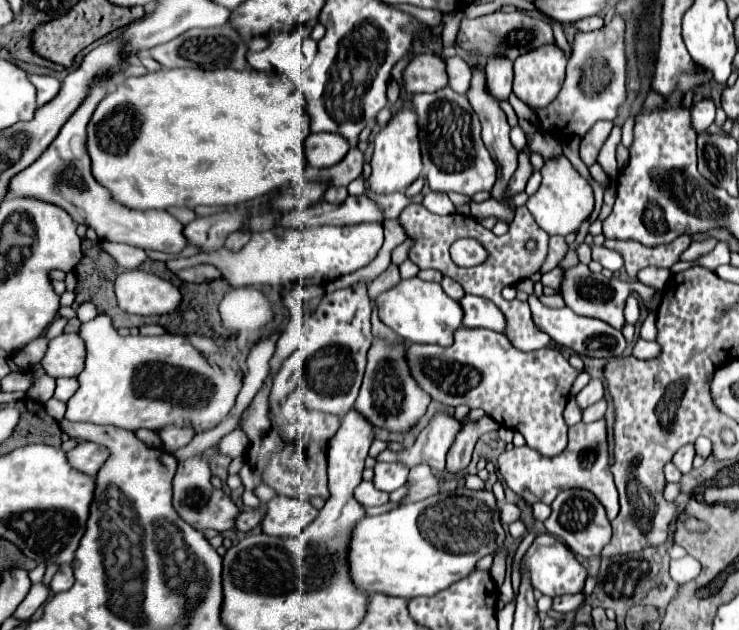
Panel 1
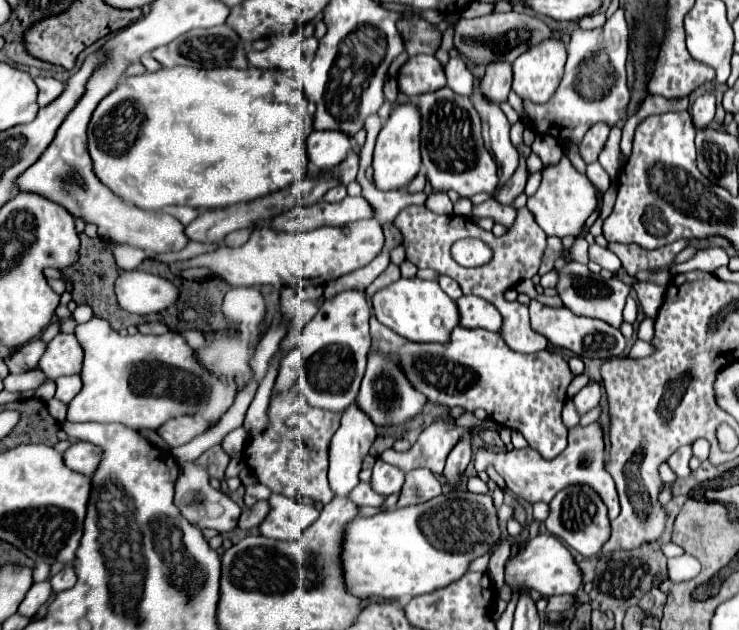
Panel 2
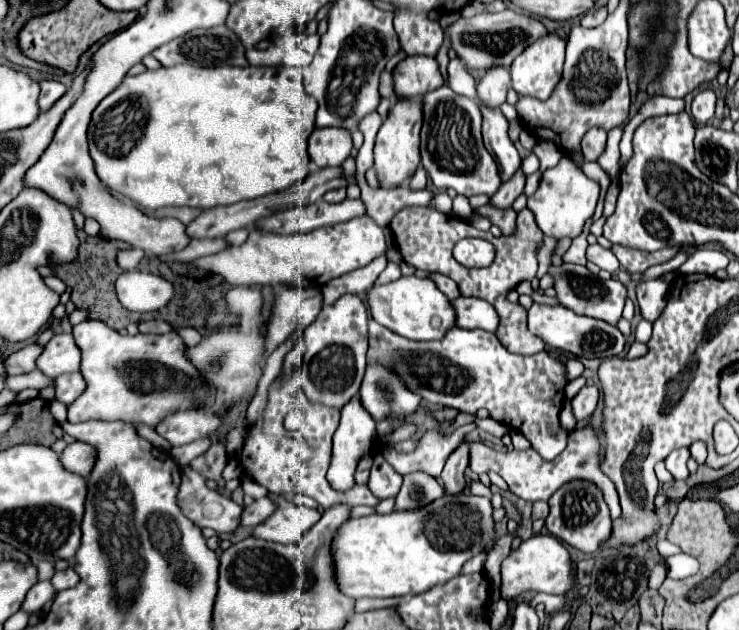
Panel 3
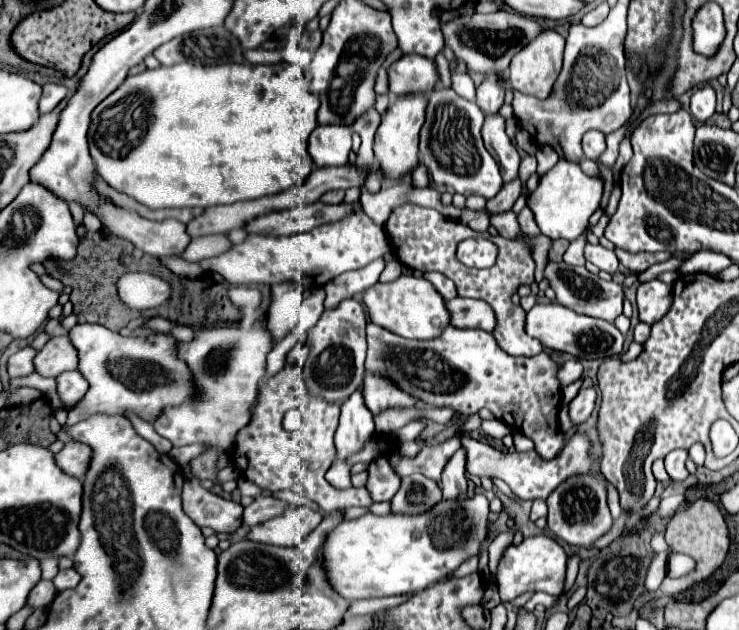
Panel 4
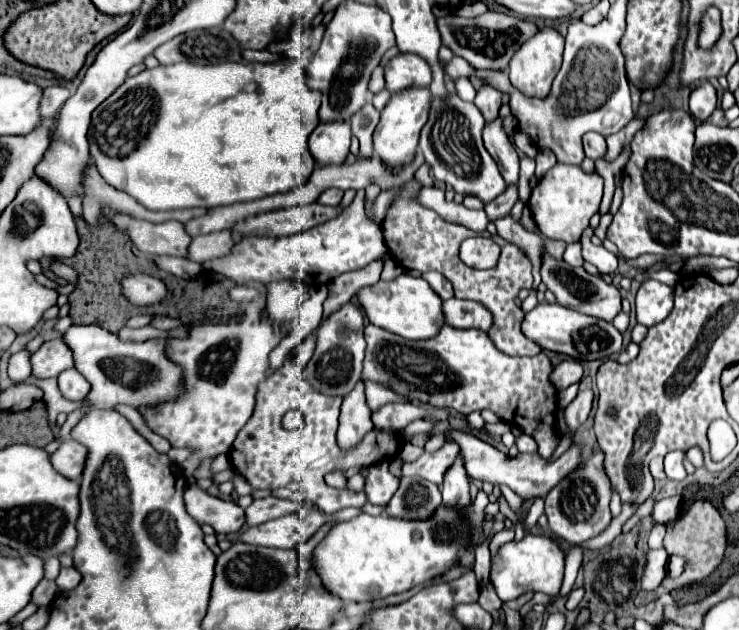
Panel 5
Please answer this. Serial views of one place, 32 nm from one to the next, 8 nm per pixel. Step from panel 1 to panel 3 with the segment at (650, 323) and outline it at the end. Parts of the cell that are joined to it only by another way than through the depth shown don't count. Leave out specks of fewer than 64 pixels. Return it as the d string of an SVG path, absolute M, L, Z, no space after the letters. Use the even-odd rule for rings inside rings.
M642 320L638 326L636 326L636 340L638 342L648 342L652 338L652 324L648 320Z

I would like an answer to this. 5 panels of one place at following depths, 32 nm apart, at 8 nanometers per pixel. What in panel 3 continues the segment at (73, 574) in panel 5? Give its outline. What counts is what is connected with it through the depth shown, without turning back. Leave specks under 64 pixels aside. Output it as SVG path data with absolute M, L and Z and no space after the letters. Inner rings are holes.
M66 568L66 570L62 570L62 572L56 572L50 582L52 582L52 586L56 588L56 592L60 592L60 590L74 588L74 586L78 584L78 580L80 580L80 578L76 576L74 568Z

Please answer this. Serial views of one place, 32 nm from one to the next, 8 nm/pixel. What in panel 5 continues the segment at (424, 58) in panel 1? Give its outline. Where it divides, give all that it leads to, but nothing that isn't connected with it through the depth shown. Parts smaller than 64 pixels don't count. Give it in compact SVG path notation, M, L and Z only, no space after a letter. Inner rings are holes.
M400 54L388 62L384 68L386 90L398 94L408 88L430 88L432 68L430 64L416 54Z

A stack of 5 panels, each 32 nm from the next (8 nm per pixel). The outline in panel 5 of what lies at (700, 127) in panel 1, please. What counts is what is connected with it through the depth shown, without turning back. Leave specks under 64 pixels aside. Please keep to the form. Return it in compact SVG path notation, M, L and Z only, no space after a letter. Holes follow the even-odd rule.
M704 82L690 94L690 112L696 120L706 120L714 110L716 110L716 90L710 82Z

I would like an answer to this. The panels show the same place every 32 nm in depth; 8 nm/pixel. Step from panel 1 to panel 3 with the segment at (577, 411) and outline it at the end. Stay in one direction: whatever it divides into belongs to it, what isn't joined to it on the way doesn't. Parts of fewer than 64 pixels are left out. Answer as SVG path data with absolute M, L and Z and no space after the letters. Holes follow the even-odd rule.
M566 400L564 402L564 408L562 408L562 412L560 412L560 422L564 424L564 428L570 432L572 428L576 428L576 424L578 424L578 420L576 420L576 416L574 416L574 412L572 412L572 404L570 404L570 400Z

